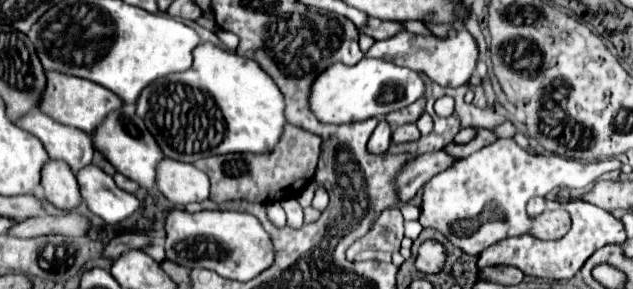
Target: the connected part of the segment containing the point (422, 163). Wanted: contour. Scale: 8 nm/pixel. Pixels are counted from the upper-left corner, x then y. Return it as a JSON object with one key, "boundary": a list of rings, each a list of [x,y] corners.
{"boundary":[[[444,150],[422,154],[416,160],[408,162],[404,166],[404,170],[398,174],[400,202],[408,202],[432,176],[450,168],[450,164],[454,164],[454,162],[456,162],[456,158]]]}

